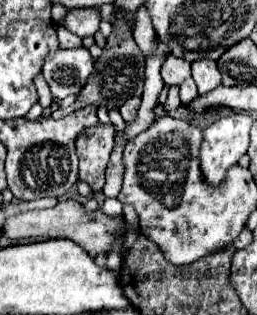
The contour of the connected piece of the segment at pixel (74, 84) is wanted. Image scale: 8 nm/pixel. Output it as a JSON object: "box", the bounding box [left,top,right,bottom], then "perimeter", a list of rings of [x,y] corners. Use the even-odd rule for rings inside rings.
{"box":[42,48,94,100],"perimeter":[[[58,48],[54,54],[50,52],[42,66],[42,76],[46,78],[52,96],[62,100],[68,94],[78,94],[82,86],[86,84],[86,78],[90,76],[94,68],[94,60],[86,48]],[[68,72],[74,72],[74,80],[68,76]]]}

